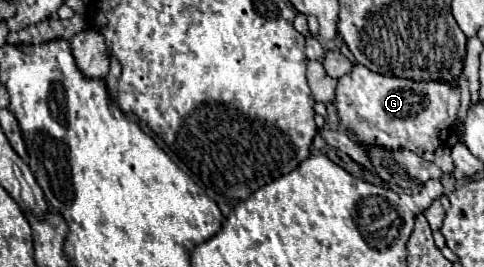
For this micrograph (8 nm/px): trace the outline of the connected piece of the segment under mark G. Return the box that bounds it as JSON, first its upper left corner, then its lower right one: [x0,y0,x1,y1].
[334,64,460,154]

